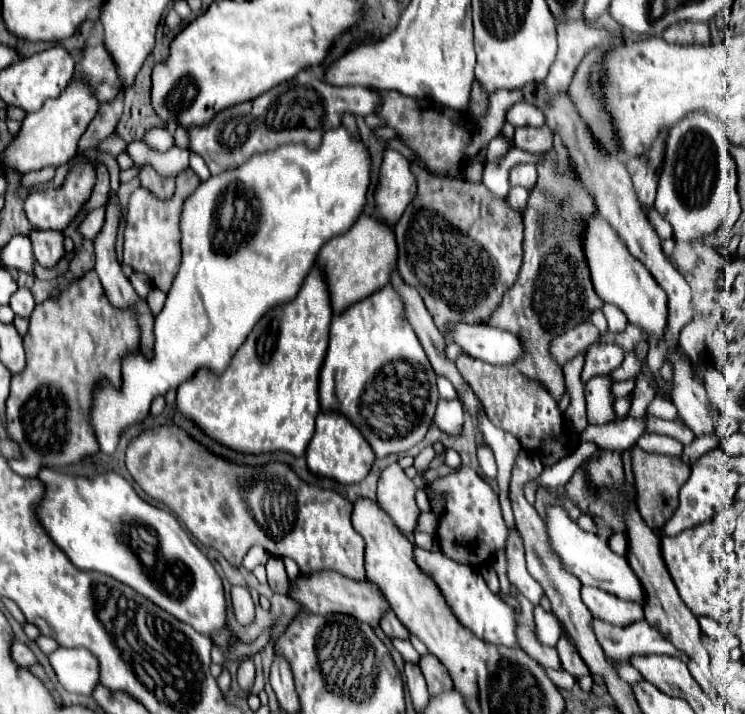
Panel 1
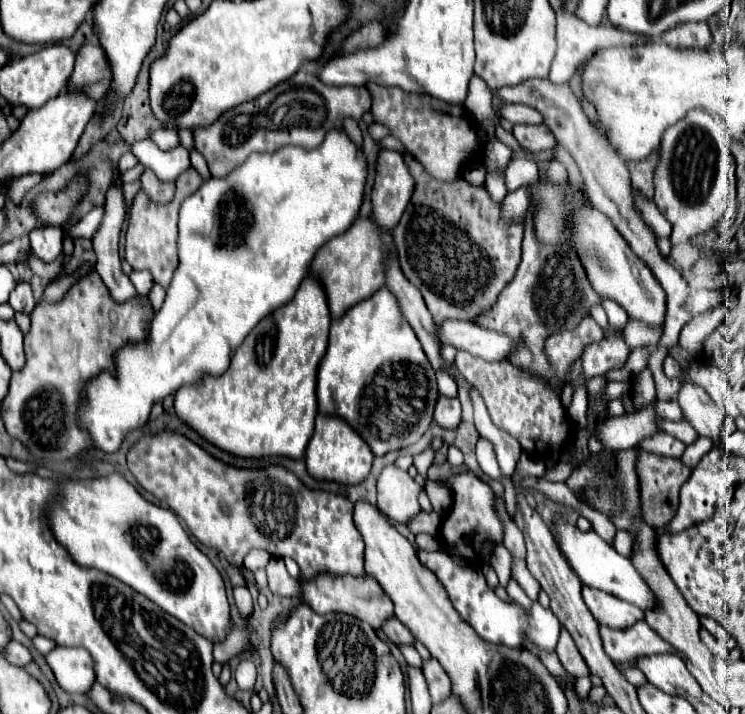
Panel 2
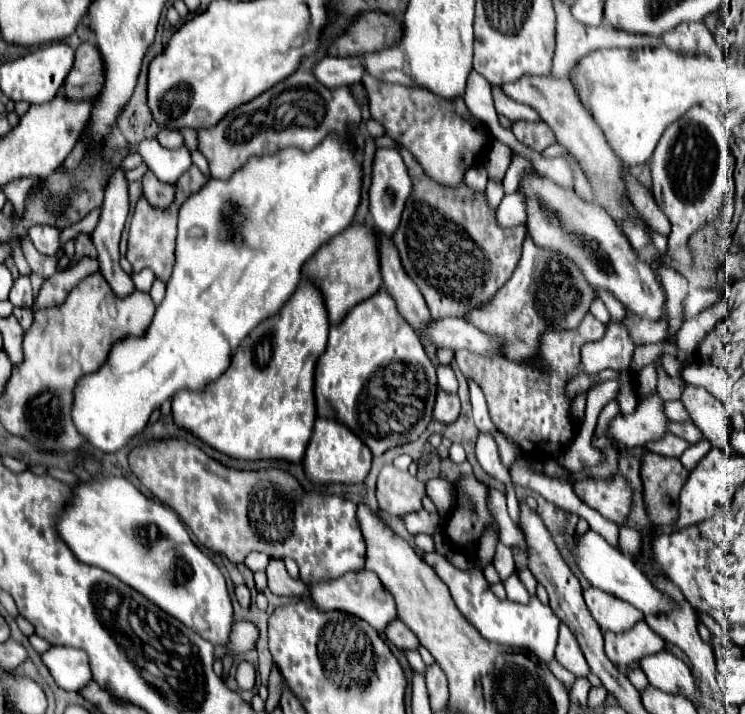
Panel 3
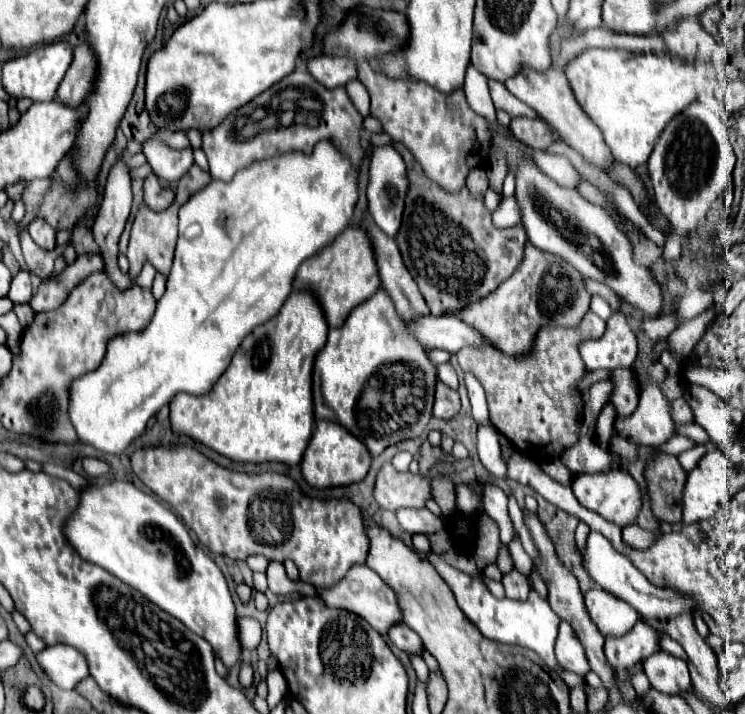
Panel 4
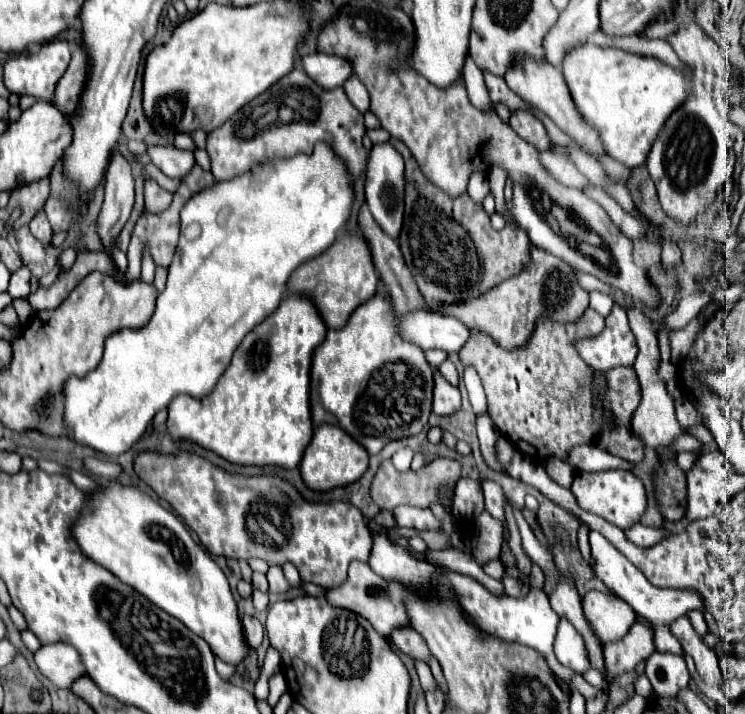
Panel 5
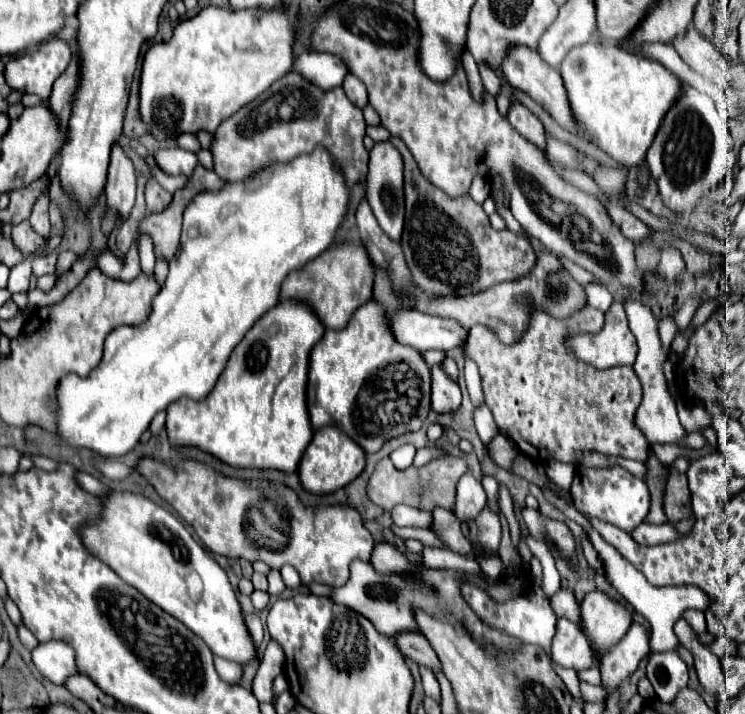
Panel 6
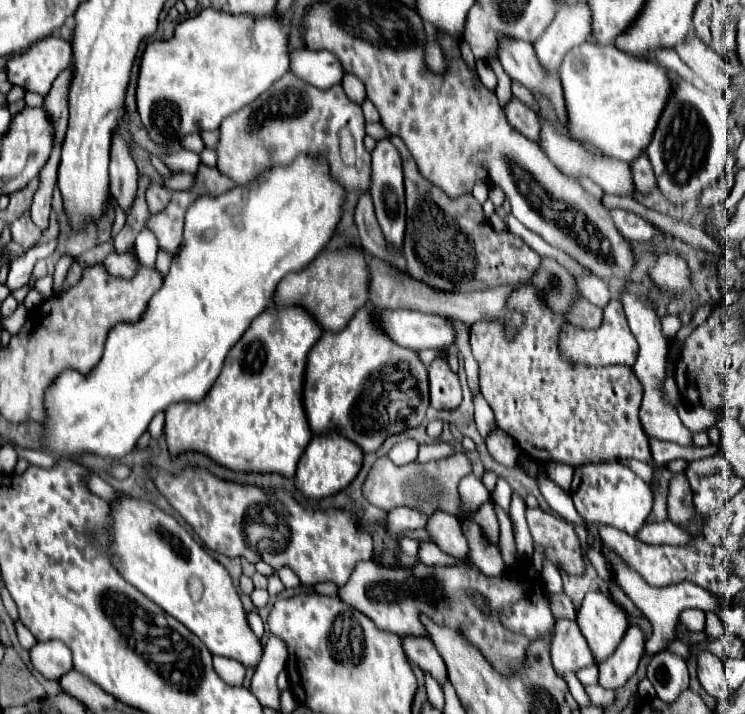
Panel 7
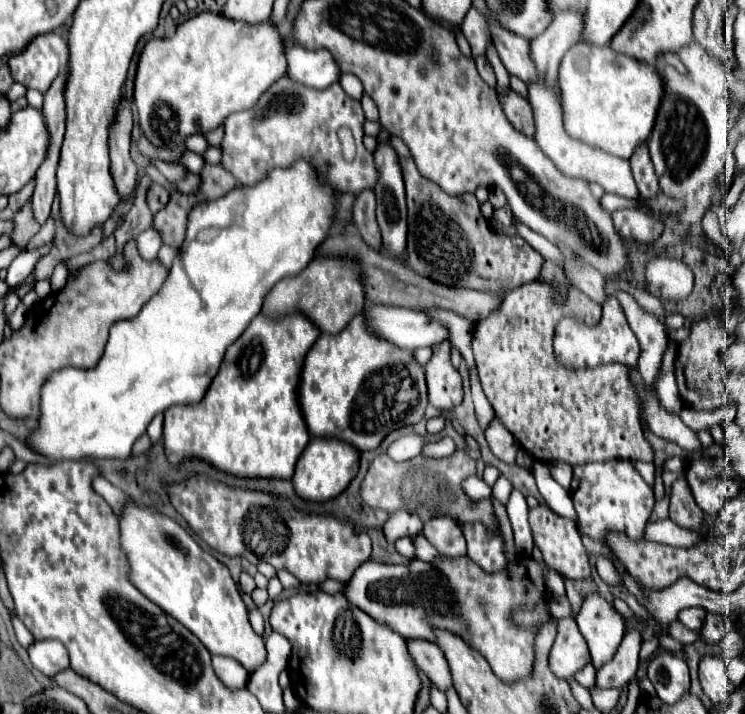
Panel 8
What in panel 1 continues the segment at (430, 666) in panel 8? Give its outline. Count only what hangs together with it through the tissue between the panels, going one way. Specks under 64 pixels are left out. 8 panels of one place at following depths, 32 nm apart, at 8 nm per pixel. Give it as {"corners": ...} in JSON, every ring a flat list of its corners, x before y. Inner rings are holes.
{"corners":[[392,610,384,612,380,618,380,628,384,630,386,636,394,636,394,638,408,638,408,630,406,626,402,626,402,622,396,618,396,614]]}

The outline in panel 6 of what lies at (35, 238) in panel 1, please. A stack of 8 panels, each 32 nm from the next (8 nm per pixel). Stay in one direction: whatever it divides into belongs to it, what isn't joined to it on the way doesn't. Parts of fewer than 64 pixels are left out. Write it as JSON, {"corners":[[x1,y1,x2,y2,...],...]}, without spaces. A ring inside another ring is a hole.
{"corners":[[48,194,40,196,34,210,32,210,32,216,30,216,30,224,32,224,32,230,36,234,40,234,44,240,48,238,50,234,50,222,48,222]]}

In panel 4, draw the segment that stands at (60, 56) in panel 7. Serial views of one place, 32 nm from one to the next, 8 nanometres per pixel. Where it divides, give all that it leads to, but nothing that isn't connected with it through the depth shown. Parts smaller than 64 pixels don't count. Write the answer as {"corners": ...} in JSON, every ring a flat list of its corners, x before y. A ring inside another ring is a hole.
{"corners":[[58,40,48,46,36,48,26,56,8,60,2,64,2,86,8,92,8,96,20,100,20,98,30,98,32,102,48,102,56,98,56,90,60,86,60,80,64,78,66,70,70,68,72,62,72,48,68,42]]}

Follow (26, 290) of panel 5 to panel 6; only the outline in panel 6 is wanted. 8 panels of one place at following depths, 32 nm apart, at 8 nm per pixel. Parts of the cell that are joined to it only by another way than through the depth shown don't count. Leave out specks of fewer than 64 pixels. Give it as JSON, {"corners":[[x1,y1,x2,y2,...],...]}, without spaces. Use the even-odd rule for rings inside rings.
{"corners":[[24,258,24,260,22,260,18,266,14,266,14,268,10,270,8,292,10,292,10,294,28,292,30,276,32,276,32,260,30,260,30,258]]}

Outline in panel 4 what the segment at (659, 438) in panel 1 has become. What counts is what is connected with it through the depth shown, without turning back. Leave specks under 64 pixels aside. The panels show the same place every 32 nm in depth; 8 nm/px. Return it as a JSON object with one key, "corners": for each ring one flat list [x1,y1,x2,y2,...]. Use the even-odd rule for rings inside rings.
{"corners":[[674,434,674,438,666,440,666,444,656,446,654,450,656,450,656,452,664,452,664,454,680,456,684,450,688,450,688,448,692,448,692,446,696,446,692,440,688,440,686,436,678,436,678,434]]}

